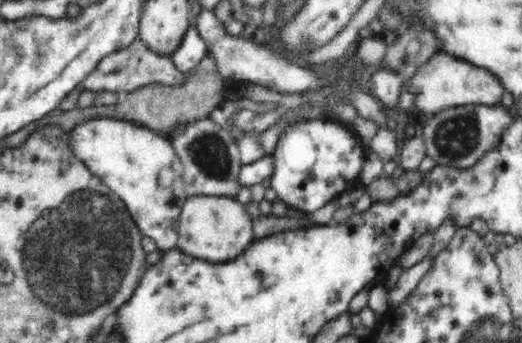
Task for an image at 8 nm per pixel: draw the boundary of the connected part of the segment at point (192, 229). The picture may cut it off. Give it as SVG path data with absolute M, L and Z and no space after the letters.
M188 195L179 210L177 221L177 248L211 263L234 259L256 240L252 232L254 220L245 205L232 196Z

